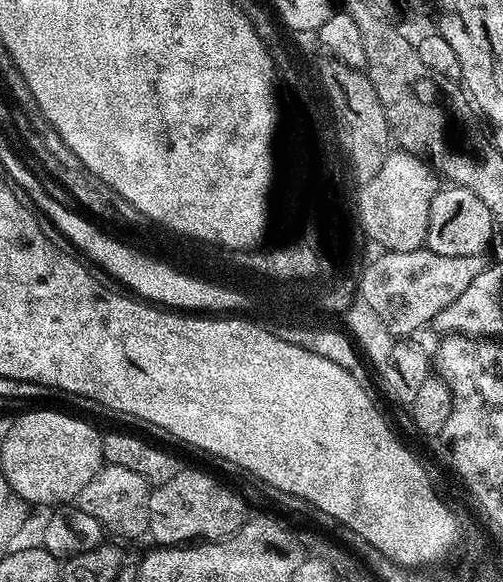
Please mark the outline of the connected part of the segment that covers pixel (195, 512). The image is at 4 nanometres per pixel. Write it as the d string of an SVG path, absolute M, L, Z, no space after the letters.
M178 469L171 480L156 487L149 495L149 533L158 547L193 544L198 540L219 542L233 537L247 521L247 502L235 489L220 486L201 470Z

